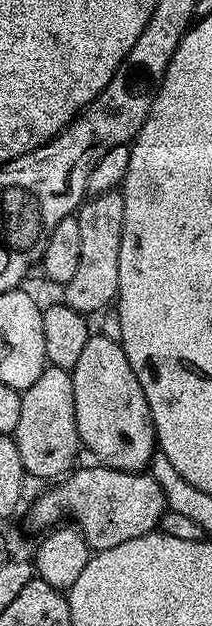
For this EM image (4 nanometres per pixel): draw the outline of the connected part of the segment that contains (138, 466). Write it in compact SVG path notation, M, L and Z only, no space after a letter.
M110 335L90 337L70 378L79 442L97 460L99 457L105 468L129 473L145 470L156 449L154 420L150 418L140 379L136 379L136 371L132 371L132 363L124 355L121 340Z

